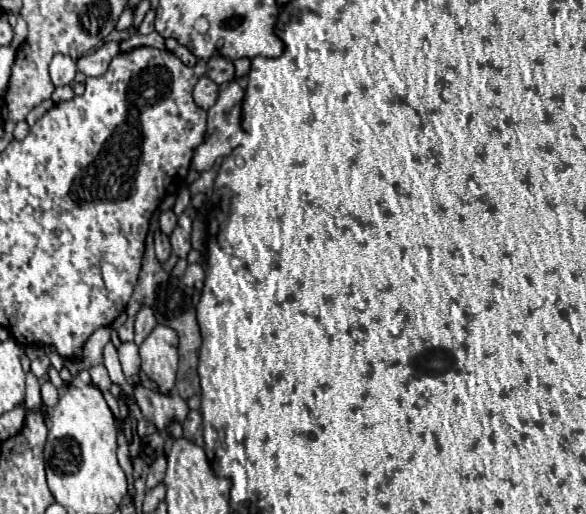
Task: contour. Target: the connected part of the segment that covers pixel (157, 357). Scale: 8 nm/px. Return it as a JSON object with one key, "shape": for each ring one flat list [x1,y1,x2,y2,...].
{"shape":[[156,326,140,346,142,372,158,386,160,394,170,394,176,384,178,338,168,326]]}

